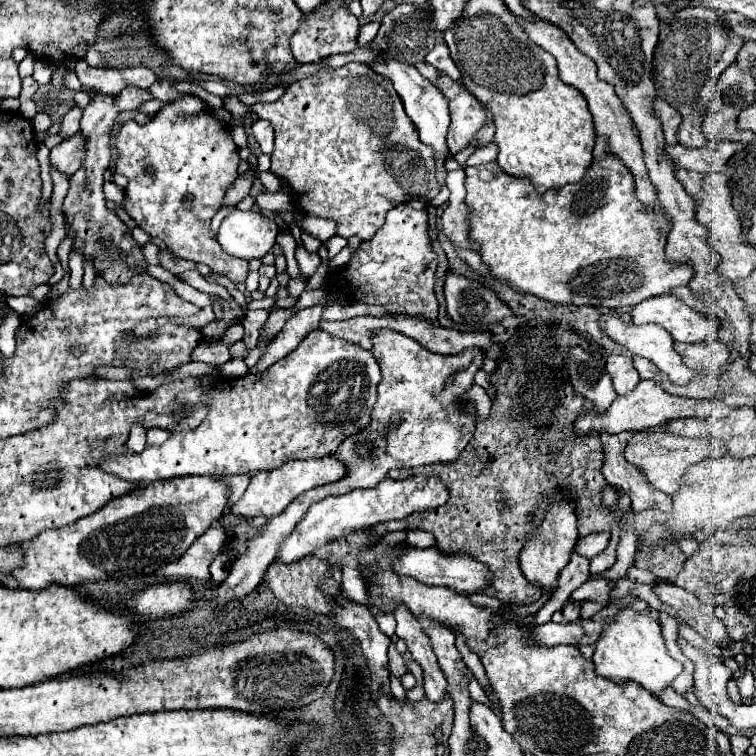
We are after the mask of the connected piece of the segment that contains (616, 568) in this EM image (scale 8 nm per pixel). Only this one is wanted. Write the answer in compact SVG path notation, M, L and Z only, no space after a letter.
M623 527L623 533L621 533L621 541L617 545L617 561L615 565L605 571L605 579L611 579L613 583L623 577L627 573L627 569L633 565L633 555L635 555L635 549L637 549L637 535L633 533L631 527Z

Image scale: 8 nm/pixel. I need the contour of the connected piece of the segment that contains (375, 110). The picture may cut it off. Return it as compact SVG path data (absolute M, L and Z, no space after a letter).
M347 63L339 69L321 69L307 79L289 85L287 93L275 103L255 103L251 107L261 119L267 119L275 129L275 151L271 171L289 181L293 203L311 217L337 221L337 235L357 235L363 241L371 239L383 225L385 215L399 203L419 199L429 203L439 193L433 167L433 151L421 143L417 127L405 115L401 97L383 75L377 75L369 65Z

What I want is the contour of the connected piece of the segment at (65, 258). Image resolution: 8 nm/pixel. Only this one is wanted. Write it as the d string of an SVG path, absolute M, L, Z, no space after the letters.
M69 234L67 237L61 242L58 248L58 256L59 261L61 261L61 265L63 265L64 276L69 275L69 253L71 251L71 247L74 241L74 234Z

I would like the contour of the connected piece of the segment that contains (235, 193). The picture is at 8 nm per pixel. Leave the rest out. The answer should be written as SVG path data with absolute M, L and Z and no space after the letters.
M249 169L245 177L239 177L239 179L233 183L231 191L229 191L227 197L225 197L225 205L235 205L235 203L239 203L243 197L247 197L247 195L249 195L249 189L251 189L251 183L253 183L253 171Z

